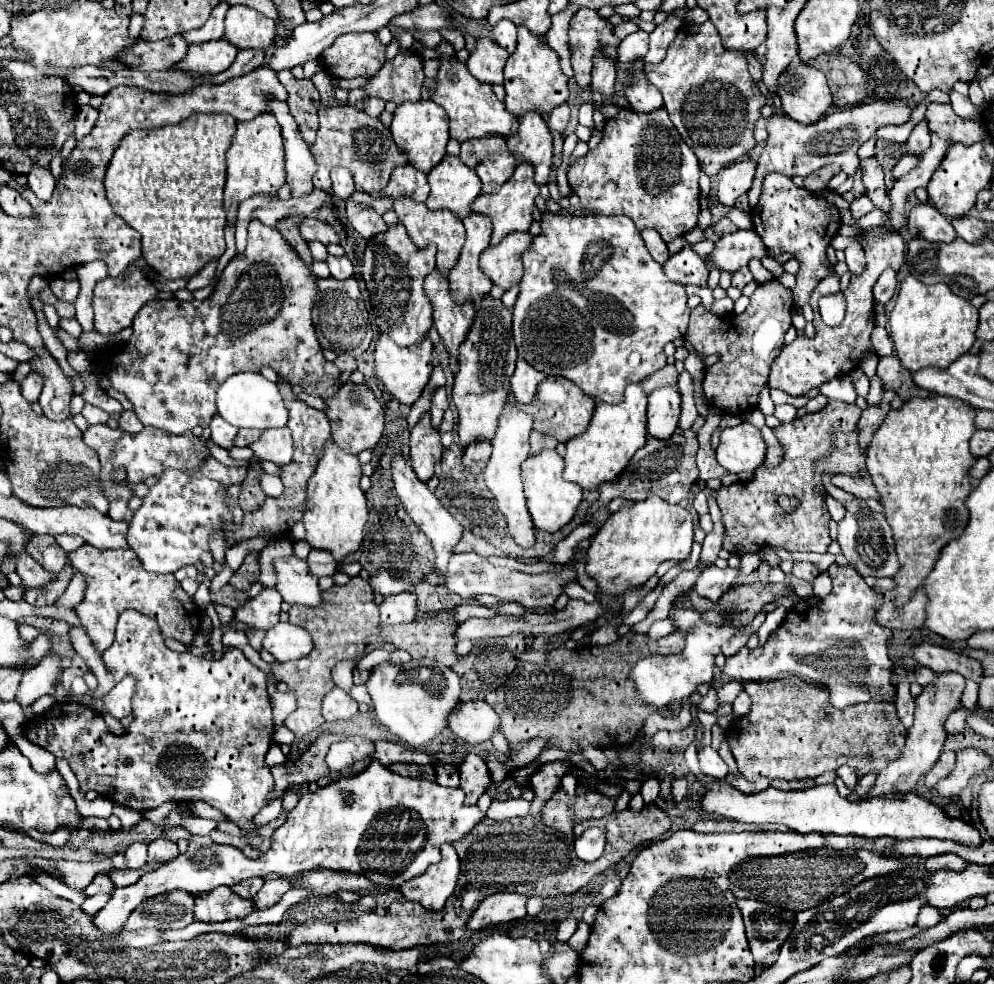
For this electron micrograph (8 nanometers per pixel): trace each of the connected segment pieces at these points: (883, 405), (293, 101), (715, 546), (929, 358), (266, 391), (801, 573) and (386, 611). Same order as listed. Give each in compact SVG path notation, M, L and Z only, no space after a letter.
M884 391L882 401L880 401L878 405L870 405L870 407L866 407L866 409L862 411L862 417L860 417L860 421L858 421L860 445L862 445L862 449L868 447L868 443L870 443L870 439L872 439L874 431L876 431L876 429L882 425L882 421L886 419L886 413L890 411L888 401L894 399L894 397L896 397L894 391Z
M278 71L278 79L288 91L288 107L300 127L304 141L312 145L318 131L318 89L310 79L296 79L290 71Z
M716 501L710 503L710 515L712 515L712 521L714 521L714 529L712 529L712 533L706 535L706 539L702 543L702 555L700 555L700 561L698 561L702 565L710 565L710 563L716 561L716 557L722 549L722 539L724 539L724 523L722 523L722 515L720 515Z
M912 275L900 283L898 297L890 313L890 337L900 363L912 373L930 365L946 369L960 355L968 353L976 341L976 325L978 309L968 299L950 293L948 285L924 285Z
M240 373L232 375L224 381L224 385L218 389L218 413L234 427L248 427L248 429L274 429L284 427L288 421L288 409L280 397L278 385L262 377L260 373Z
M798 561L794 563L792 571L790 571L790 577L796 577L796 579L804 579L804 581L812 581L814 577L818 575L818 569L808 563L808 561Z
M398 593L390 595L382 601L380 605L380 621L384 625L394 625L394 623L408 623L414 621L418 613L418 603L416 603L416 593Z

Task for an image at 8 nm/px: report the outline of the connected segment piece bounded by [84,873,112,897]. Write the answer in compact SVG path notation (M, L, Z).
M100 873L100 875L96 875L94 877L94 881L86 887L84 893L86 896L93 896L94 893L98 893L98 891L104 891L104 889L112 889L112 881L104 875L104 873Z

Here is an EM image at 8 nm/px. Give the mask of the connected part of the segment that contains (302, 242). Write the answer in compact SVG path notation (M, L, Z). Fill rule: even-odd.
M290 215L290 217L280 219L276 227L280 229L282 237L298 251L298 255L300 255L308 265L312 265L314 259L312 259L312 255L310 255L308 243L306 243L306 239L302 239L302 235L300 235L300 225L302 225L302 221L304 221L302 215Z

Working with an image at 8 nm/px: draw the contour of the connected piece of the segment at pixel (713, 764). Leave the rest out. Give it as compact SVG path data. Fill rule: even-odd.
M710 745L704 747L702 751L698 751L698 759L700 759L700 769L704 775L712 777L712 779L726 779L728 775L728 765L722 761L722 757L718 755L716 749L712 749Z

